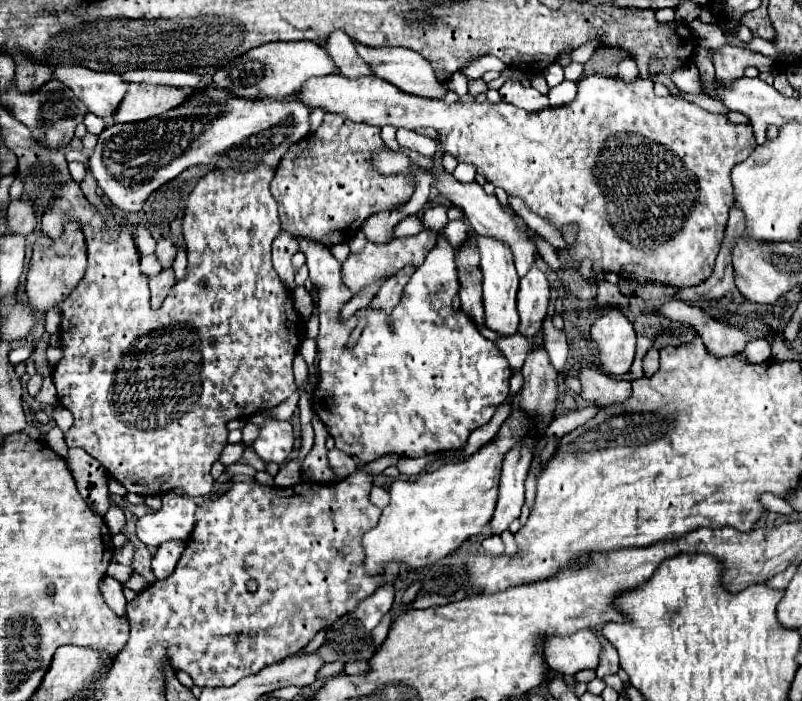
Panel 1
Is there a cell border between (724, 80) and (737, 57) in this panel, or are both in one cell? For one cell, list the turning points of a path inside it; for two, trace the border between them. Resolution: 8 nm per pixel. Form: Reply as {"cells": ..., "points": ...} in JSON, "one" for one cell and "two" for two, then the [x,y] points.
{"cells":"one","points":[[731,74]]}

